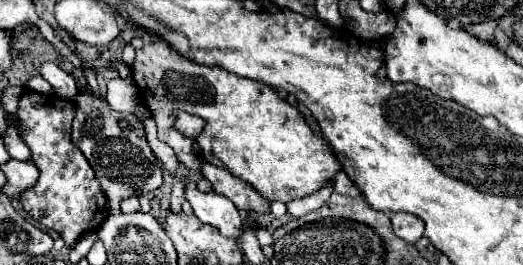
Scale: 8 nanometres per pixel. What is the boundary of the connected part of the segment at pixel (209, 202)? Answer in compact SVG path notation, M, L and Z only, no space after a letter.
M190 180L184 182L184 188L186 188L186 200L192 204L198 220L218 228L222 236L228 236L232 240L240 238L242 216L226 196L220 196L216 192L206 192L206 194L198 192L196 182Z

